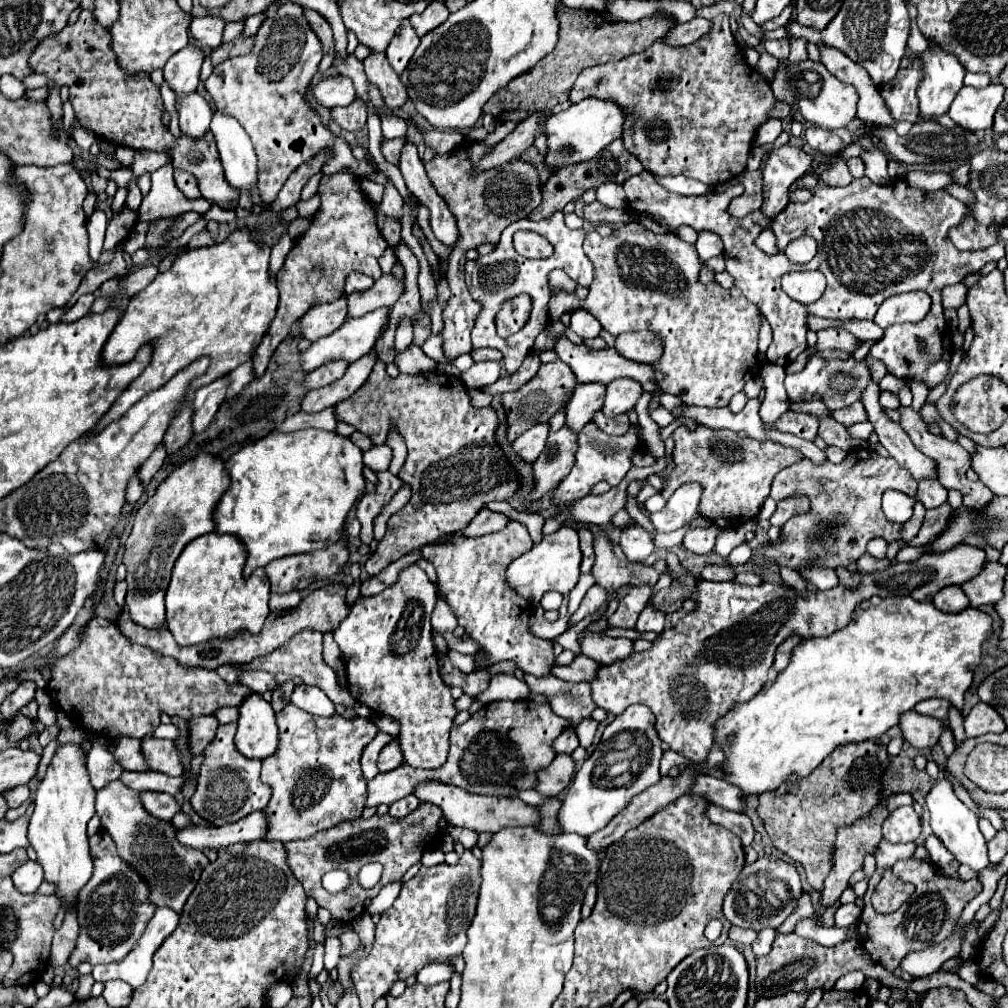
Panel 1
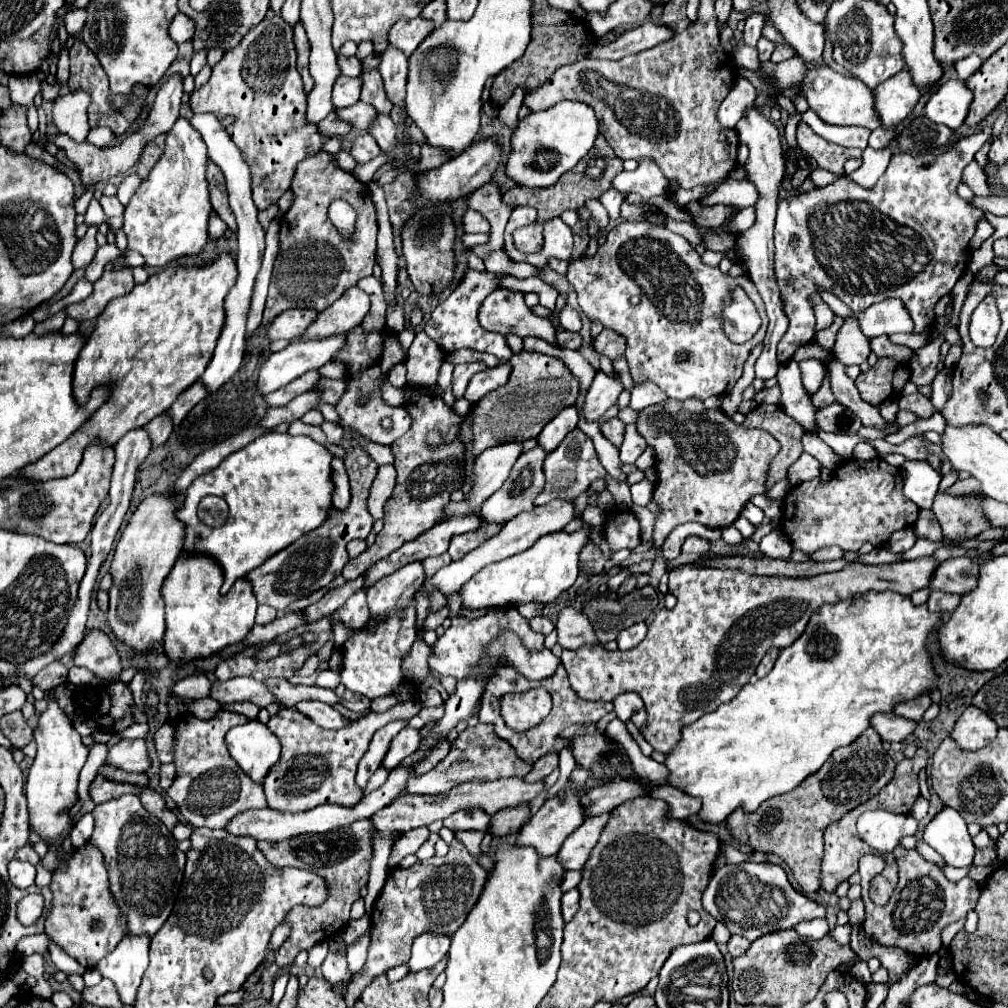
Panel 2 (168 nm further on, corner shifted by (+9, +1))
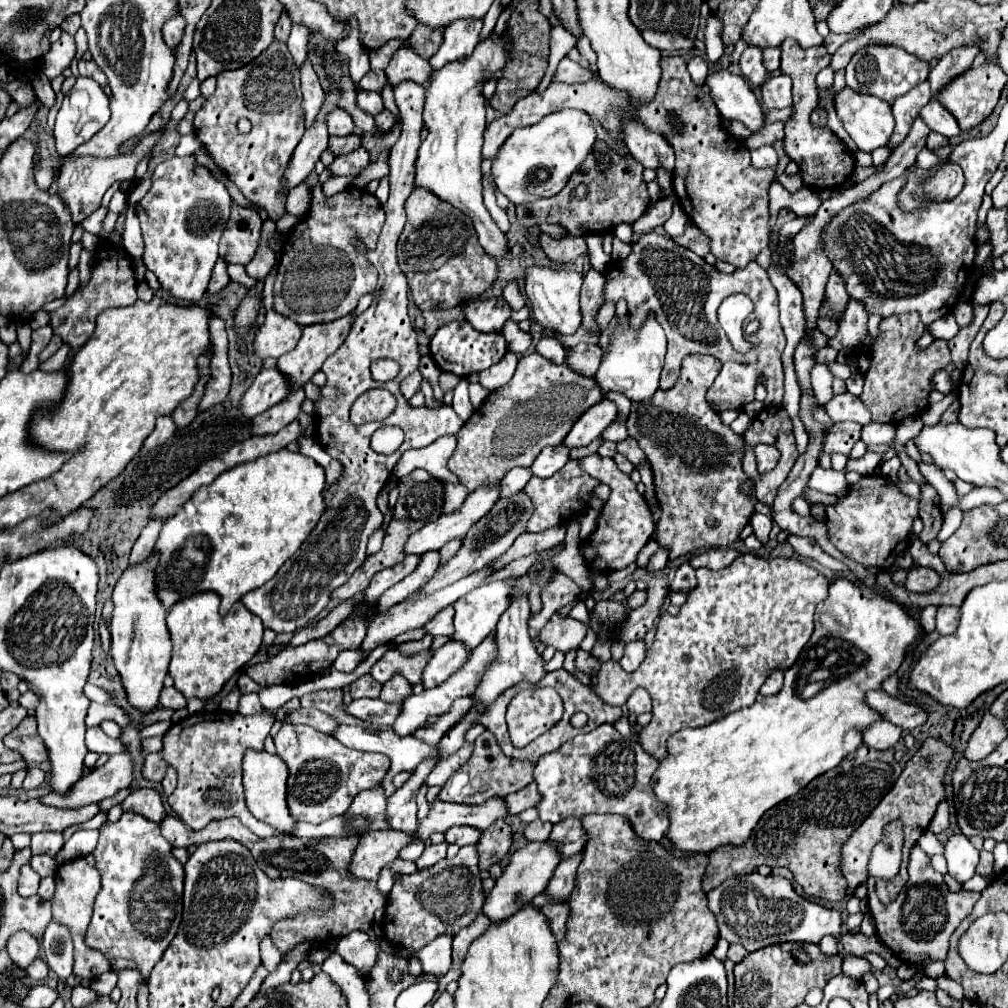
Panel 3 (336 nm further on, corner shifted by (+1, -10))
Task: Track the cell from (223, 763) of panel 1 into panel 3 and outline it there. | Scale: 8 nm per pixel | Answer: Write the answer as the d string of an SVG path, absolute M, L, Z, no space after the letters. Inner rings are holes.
M224 710L198 712L176 722L164 736L162 756L178 772L178 786L168 796L168 804L192 830L206 828L214 818L238 818L260 838L274 836L274 828L258 822L246 808L242 786L242 756L248 748L264 746L274 718L266 712L254 716L230 714Z

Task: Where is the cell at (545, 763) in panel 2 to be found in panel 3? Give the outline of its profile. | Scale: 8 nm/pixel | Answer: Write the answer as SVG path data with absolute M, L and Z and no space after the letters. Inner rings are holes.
M532 782L530 786L522 788L520 792L506 796L508 812L510 812L510 814L520 814L522 810L536 806L536 804L538 804L538 798L540 798L540 794L538 794L538 786L534 786L534 782Z

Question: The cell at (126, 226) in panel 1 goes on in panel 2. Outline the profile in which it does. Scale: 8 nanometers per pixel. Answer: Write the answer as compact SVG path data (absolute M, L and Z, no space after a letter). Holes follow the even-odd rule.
M90 227L86 231L86 235L76 243L74 253L72 253L72 267L74 269L82 269L92 261L94 253L96 253L96 247L98 247L96 237L94 237L96 233L98 233L98 227Z

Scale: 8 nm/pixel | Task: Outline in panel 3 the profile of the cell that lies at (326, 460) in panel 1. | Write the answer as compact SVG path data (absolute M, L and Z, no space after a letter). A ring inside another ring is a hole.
M286 448L254 462L234 466L222 472L212 484L198 488L182 510L178 510L178 514L164 524L158 536L156 550L160 550L160 568L156 586L160 600L166 608L170 608L174 602L192 596L194 592L212 590L222 598L220 614L226 614L246 592L268 582L310 536L318 518L326 510L324 490L326 476L322 466L304 454L290 452Z

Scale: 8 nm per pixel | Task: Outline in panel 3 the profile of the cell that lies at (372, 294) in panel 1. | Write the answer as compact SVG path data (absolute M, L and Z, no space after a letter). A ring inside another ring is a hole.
M350 312L346 318L338 318L330 324L312 324L304 326L298 346L278 358L278 370L282 370L292 382L294 390L308 382L324 364L324 360L342 346L350 326L354 324L356 314Z

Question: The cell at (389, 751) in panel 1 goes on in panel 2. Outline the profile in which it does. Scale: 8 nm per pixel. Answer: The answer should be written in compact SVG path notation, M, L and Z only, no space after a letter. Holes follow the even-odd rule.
M406 727L402 729L392 745L390 745L390 751L386 753L386 759L384 759L384 767L386 769L394 769L406 755L412 755L416 749L418 749L418 743L420 743L420 731L418 729L412 729L412 727Z

